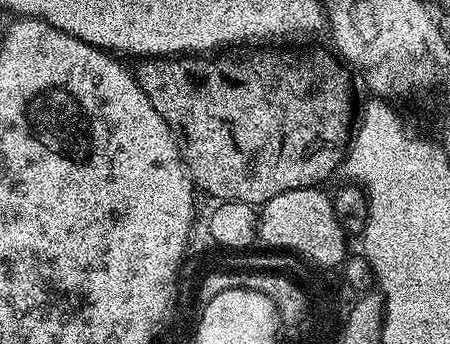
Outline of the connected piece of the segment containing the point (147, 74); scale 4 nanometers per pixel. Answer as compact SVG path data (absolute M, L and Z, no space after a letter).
M251 54L248 58L219 58L223 56L176 56L174 58L149 58L138 63L133 73L139 86L149 96L149 104L157 108L157 112L169 124L172 136L179 146L179 155L183 157L183 165L200 191L212 194L219 202L244 202L253 208L262 207L264 202L273 200L273 196L281 196L281 192L289 192L297 188L324 185L323 181L331 173L342 167L347 156L347 148L353 133L353 114L351 118L351 82L347 79L348 71L334 57L323 54L312 60L308 66L294 66L287 58L279 54Z

